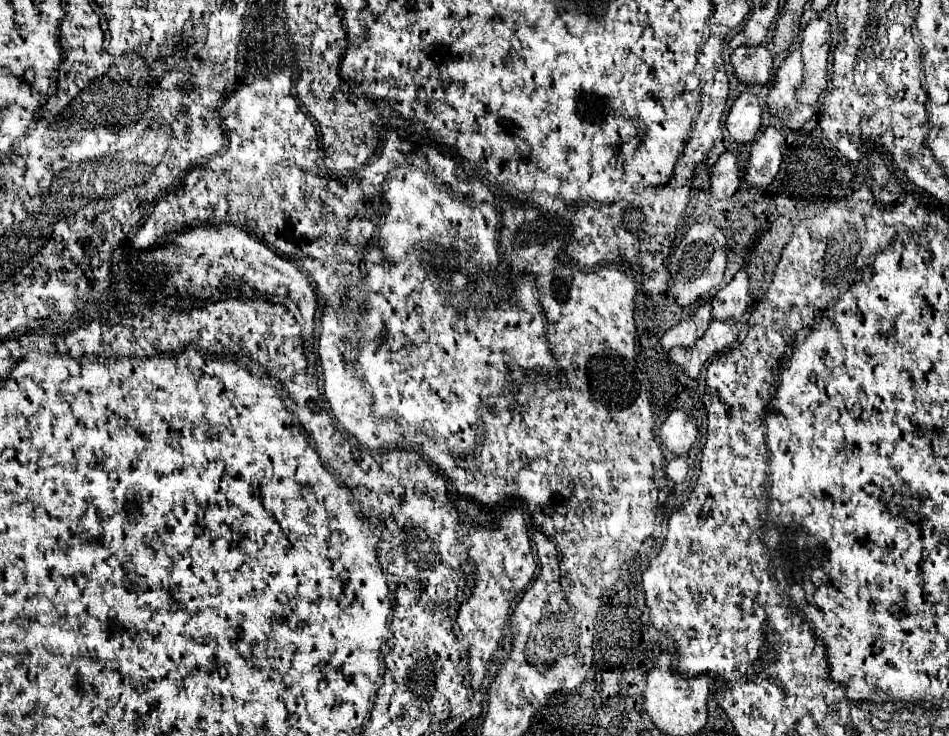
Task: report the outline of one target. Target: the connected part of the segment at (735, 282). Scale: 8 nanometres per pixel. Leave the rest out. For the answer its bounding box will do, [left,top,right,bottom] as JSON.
[712,265,750,321]

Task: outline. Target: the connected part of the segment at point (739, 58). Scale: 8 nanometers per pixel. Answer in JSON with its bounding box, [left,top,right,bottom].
[730,43,774,85]

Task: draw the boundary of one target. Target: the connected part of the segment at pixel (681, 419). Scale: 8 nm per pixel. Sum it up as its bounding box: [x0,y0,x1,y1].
[658,409,698,455]

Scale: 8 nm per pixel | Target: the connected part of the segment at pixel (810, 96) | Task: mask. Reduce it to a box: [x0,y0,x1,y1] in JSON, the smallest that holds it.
[798,17,832,105]

